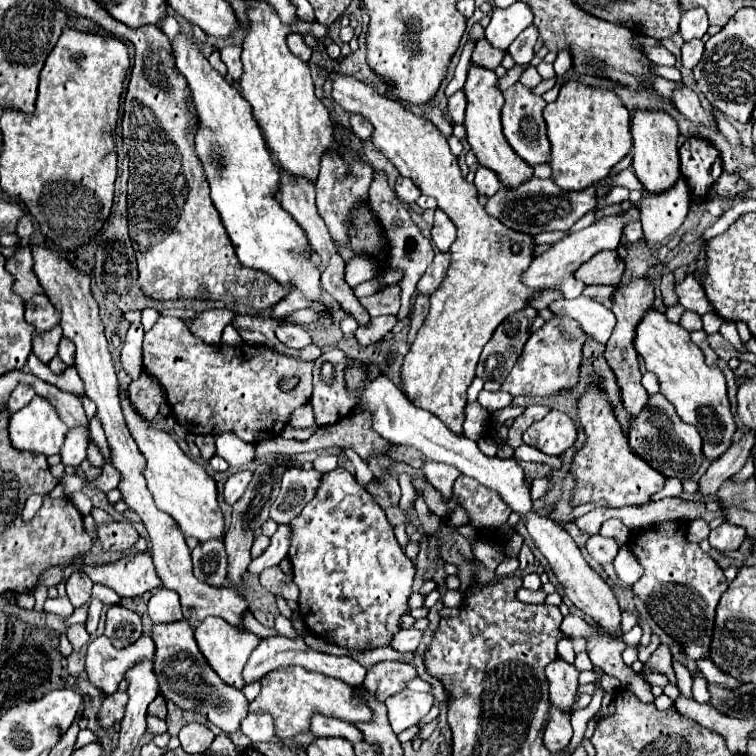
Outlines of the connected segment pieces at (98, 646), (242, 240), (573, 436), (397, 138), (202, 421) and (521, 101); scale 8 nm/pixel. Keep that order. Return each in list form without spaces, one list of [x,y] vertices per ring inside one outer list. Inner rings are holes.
[[[142,634],[138,642],[122,650],[116,650],[106,636],[98,636],[94,638],[94,642],[88,644],[86,674],[96,688],[100,688],[106,694],[114,694],[128,668],[132,668],[140,660],[152,660],[152,658],[154,658],[154,642],[152,636],[148,634]]]
[[[184,32],[172,40],[172,56],[194,96],[200,116],[196,152],[212,188],[212,202],[226,226],[240,262],[248,268],[268,272],[278,282],[290,282],[300,288],[308,300],[316,302],[322,294],[322,286],[318,266],[312,260],[314,252],[304,230],[274,198],[280,174],[264,146],[264,136],[252,116],[250,104],[210,66],[196,42]]]
[[[552,410],[546,418],[532,424],[522,434],[522,440],[548,456],[560,456],[578,440],[578,428],[568,414]]]
[[[326,74],[334,84],[334,102],[346,112],[362,114],[374,124],[370,140],[376,150],[380,150],[404,178],[410,178],[422,194],[436,198],[438,208],[444,210],[458,228],[458,236],[450,248],[452,264],[448,276],[430,296],[430,312],[402,360],[400,380],[402,392],[414,406],[438,416],[454,434],[462,434],[466,390],[474,380],[484,344],[492,338],[496,326],[508,314],[524,308],[526,300],[536,292],[520,280],[520,274],[532,262],[532,238],[488,216],[478,202],[476,188],[462,178],[458,158],[450,152],[446,136],[430,120],[412,114],[400,102],[384,98],[354,76]]]
[[[160,316],[144,336],[144,372],[160,380],[176,422],[192,434],[234,432],[244,442],[278,436],[290,412],[312,396],[312,366],[314,362],[284,356],[266,346],[206,344],[192,336],[180,318],[172,316]],[[282,376],[296,376],[300,382],[294,390],[282,392],[278,388]]]
[[[516,82],[504,94],[504,108],[502,108],[502,126],[504,126],[504,136],[508,144],[514,148],[514,152],[530,166],[536,164],[548,164],[550,160],[550,144],[546,136],[546,122],[542,118],[542,110],[546,106],[542,96],[532,94],[526,86]]]

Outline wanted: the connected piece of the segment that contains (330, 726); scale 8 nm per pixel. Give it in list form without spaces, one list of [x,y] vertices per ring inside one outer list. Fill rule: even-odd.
[[[312,716],[312,724],[310,724],[310,732],[314,736],[330,736],[330,738],[344,738],[352,744],[362,742],[362,734],[358,728],[352,728],[352,724],[344,722],[344,720],[336,720],[330,716]]]

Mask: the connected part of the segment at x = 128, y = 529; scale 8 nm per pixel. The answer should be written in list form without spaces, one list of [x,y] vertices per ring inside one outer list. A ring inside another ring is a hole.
[[[110,522],[110,524],[96,524],[96,536],[100,538],[104,550],[130,550],[138,540],[138,532],[132,524]]]

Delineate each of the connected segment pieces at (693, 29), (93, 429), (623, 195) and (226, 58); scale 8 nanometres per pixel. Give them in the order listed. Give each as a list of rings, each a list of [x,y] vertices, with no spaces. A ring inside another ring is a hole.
[[[692,8],[682,14],[680,34],[682,34],[684,42],[688,42],[692,38],[702,38],[706,34],[706,30],[708,30],[708,18],[702,8]]]
[[[96,416],[89,420],[89,429],[91,440],[100,448],[102,455],[106,458],[106,461],[108,461],[110,459],[109,445],[101,423]]]
[[[612,188],[610,192],[606,192],[600,202],[596,204],[594,210],[600,210],[604,206],[612,206],[612,204],[622,204],[624,200],[628,200],[628,190],[626,188]]]
[[[224,46],[224,48],[220,50],[220,58],[222,58],[222,62],[226,64],[228,74],[230,74],[232,80],[240,80],[240,76],[242,76],[240,52],[242,52],[240,46]]]

